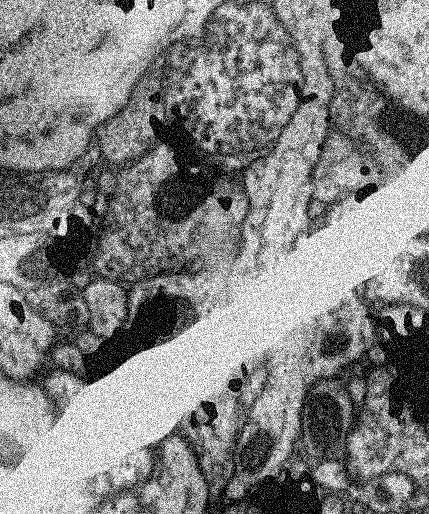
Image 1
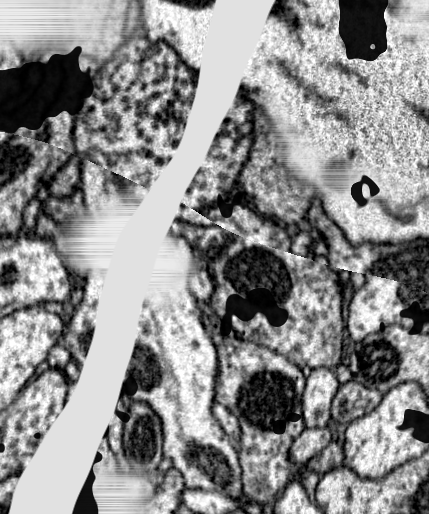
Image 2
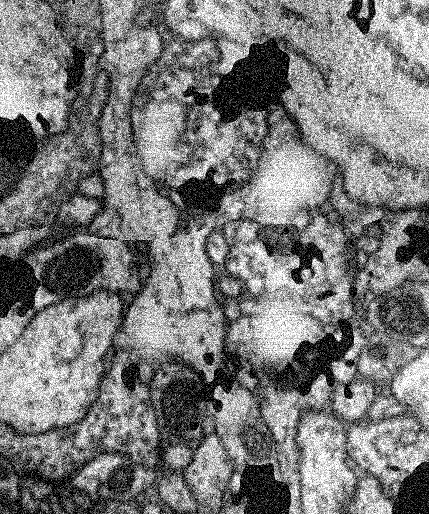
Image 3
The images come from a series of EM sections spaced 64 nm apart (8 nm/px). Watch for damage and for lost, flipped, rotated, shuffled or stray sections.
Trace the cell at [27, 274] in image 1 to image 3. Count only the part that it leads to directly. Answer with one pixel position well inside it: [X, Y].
[418, 313]

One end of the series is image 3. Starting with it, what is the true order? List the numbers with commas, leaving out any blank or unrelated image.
3, 1, 2

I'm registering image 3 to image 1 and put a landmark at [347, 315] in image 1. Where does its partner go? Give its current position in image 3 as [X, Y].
[152, 307]

